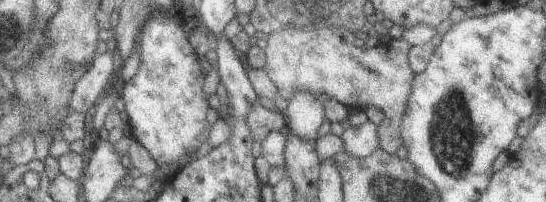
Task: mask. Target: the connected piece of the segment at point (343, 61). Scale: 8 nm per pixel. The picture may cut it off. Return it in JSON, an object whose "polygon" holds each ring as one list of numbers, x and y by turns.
{"polygon":[[314,25,306,28,287,27,286,29,271,31,264,36,264,71,269,80,276,86,278,94,285,100,297,91,305,91,314,95,325,94,330,99,344,104,352,110,363,110,365,106,373,106,383,113,383,120,376,125,378,136,378,147,387,154,393,155,397,147,401,144,398,136,398,126,403,114,412,76,408,65,409,45,402,39,390,39,389,42,369,43,366,50,361,50,353,44,354,37,351,32,343,27,315,27]]}

